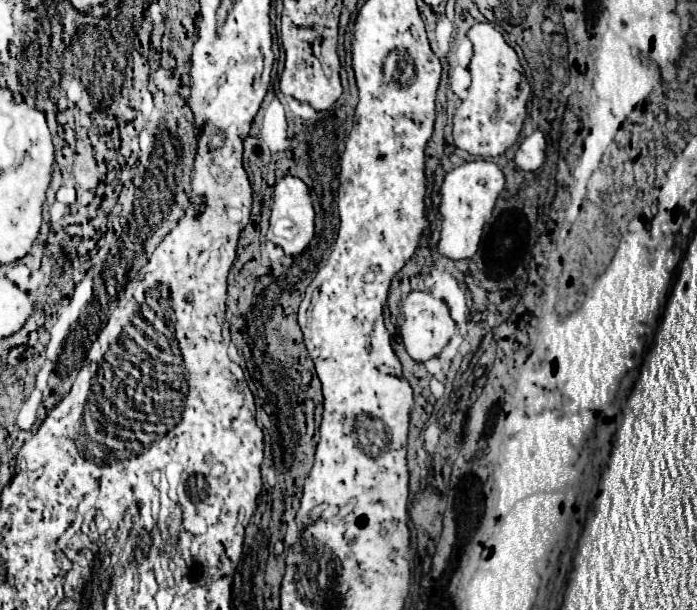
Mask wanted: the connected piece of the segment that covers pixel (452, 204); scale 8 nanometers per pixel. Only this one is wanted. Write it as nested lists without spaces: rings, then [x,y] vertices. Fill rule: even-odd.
[[[488,160],[466,162],[444,176],[444,182],[440,186],[442,230],[438,240],[438,250],[442,256],[446,256],[448,260],[466,260],[476,254],[482,230],[492,216],[498,194],[503,190],[504,174],[494,162]]]

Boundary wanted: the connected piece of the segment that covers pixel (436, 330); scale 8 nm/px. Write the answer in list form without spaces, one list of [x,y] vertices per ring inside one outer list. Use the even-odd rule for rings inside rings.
[[[410,292],[402,304],[402,316],[404,322],[400,326],[400,336],[406,346],[406,352],[414,362],[426,362],[430,358],[436,358],[444,346],[450,342],[450,338],[456,334],[456,324],[450,316],[450,310],[444,300],[434,298],[430,292]]]

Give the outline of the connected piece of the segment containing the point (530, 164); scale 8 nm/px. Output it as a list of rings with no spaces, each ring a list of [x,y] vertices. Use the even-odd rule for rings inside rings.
[[[534,130],[530,136],[526,136],[520,144],[520,148],[516,150],[516,158],[514,162],[522,168],[522,170],[538,170],[544,162],[544,148],[546,148],[546,140],[544,134],[540,130]]]

